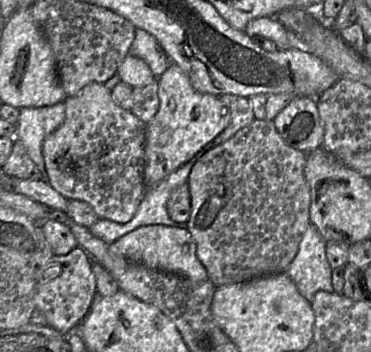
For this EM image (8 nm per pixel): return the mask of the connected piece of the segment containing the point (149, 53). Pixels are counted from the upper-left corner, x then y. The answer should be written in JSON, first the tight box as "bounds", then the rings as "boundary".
{"bounds":[128,28,171,77],"boundary":[[[136,28],[128,54],[144,60],[155,77],[164,73],[171,64],[155,37],[143,29]]]}

